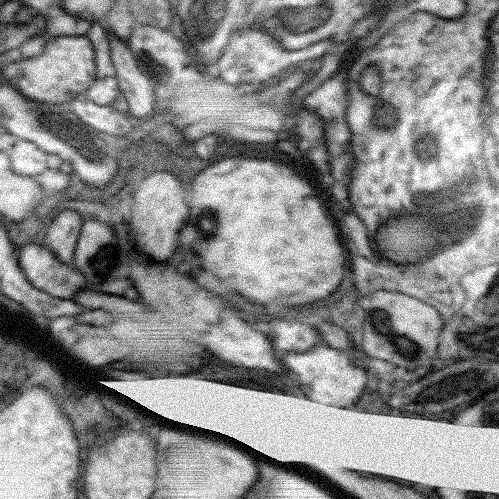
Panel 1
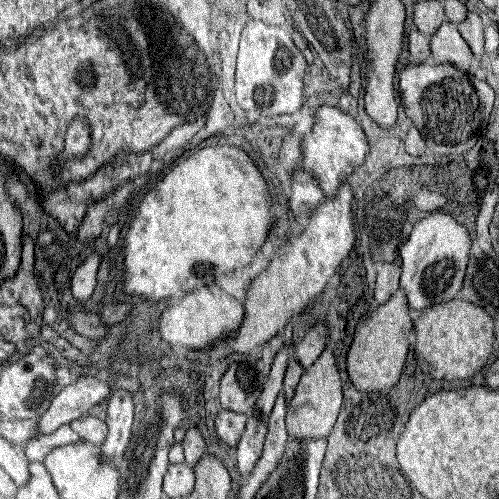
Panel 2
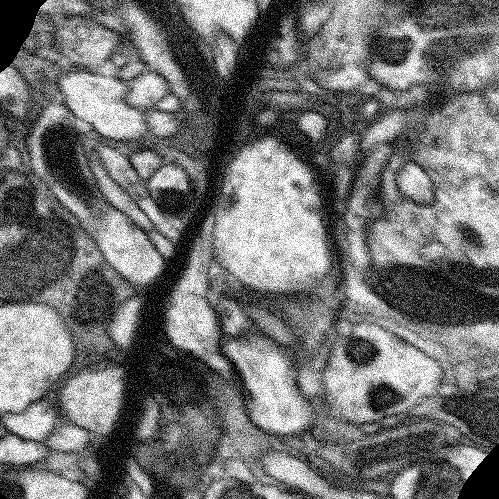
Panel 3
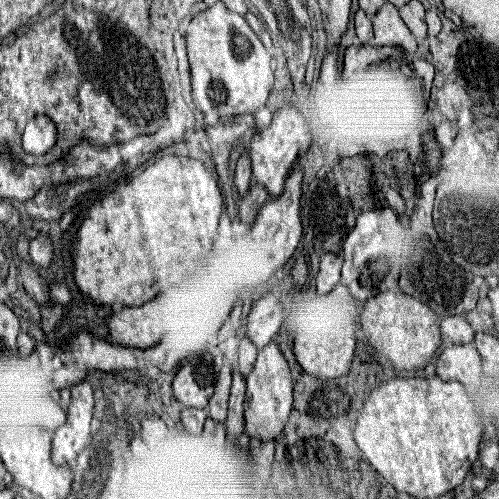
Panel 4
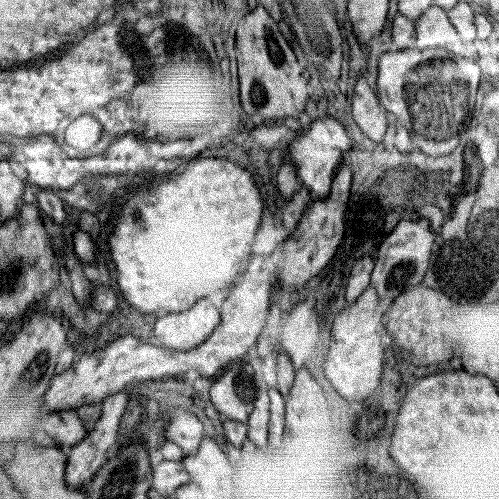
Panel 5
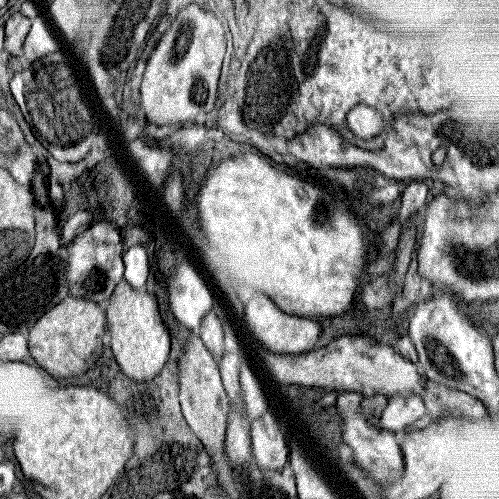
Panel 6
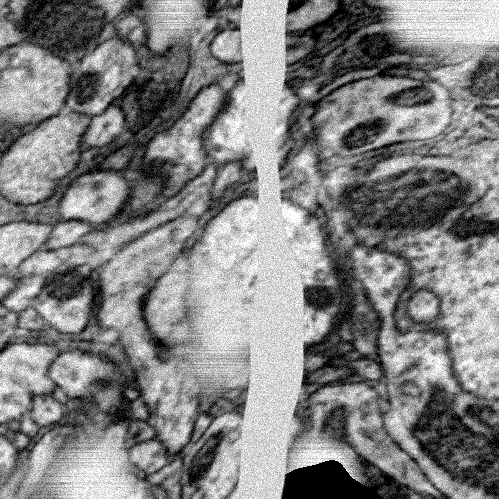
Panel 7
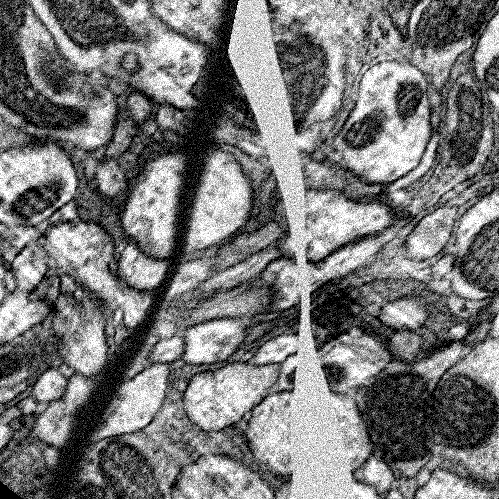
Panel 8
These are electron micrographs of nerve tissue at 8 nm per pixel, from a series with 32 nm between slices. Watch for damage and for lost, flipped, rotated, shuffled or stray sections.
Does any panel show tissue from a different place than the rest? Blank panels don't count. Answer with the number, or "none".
none

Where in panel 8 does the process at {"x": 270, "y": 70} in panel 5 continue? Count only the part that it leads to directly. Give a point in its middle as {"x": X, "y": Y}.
{"x": 384, "y": 139}

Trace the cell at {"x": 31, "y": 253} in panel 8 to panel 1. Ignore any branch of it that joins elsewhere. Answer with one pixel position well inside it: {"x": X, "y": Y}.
{"x": 103, "y": 90}

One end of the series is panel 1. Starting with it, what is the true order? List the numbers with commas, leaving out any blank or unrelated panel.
1, 2, 3, 4, 5, 6, 7, 8

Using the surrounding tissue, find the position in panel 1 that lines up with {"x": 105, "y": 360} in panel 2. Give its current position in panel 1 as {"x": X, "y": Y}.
{"x": 165, "y": 127}

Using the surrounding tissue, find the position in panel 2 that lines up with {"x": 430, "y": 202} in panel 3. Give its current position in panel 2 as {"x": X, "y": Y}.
{"x": 83, "y": 118}

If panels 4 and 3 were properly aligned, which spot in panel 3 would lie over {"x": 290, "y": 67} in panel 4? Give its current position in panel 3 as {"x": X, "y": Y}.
{"x": 335, "y": 445}

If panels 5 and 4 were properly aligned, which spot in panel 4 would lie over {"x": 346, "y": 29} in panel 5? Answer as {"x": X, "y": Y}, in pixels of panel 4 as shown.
{"x": 317, "y": 17}

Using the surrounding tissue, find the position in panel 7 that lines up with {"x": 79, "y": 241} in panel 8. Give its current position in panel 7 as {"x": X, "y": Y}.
{"x": 181, "y": 406}

